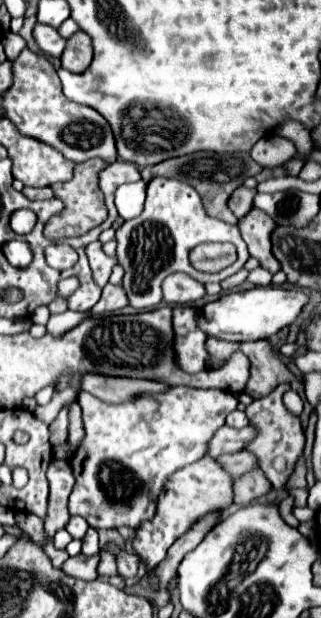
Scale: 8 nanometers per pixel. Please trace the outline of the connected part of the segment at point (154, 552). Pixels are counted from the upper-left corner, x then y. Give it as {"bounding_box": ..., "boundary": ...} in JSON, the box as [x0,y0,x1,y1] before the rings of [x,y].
{"bounding_box":[134,456,234,572],"boundary":[[[204,456],[202,460],[178,470],[158,498],[158,512],[152,518],[152,522],[144,522],[136,530],[134,552],[144,560],[148,572],[152,572],[154,566],[164,560],[168,548],[184,532],[188,532],[202,516],[210,512],[228,512],[232,506],[232,498],[234,498],[234,476],[228,474],[218,460]]]}

